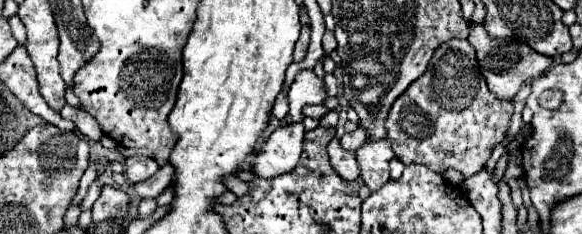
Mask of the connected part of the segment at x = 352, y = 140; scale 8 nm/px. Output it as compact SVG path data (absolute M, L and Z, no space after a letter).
M359 127L357 131L353 131L353 133L345 133L343 137L341 137L341 145L343 145L343 149L347 149L347 151L355 151L355 149L359 149L363 143L367 141L367 135L365 135L365 131Z

